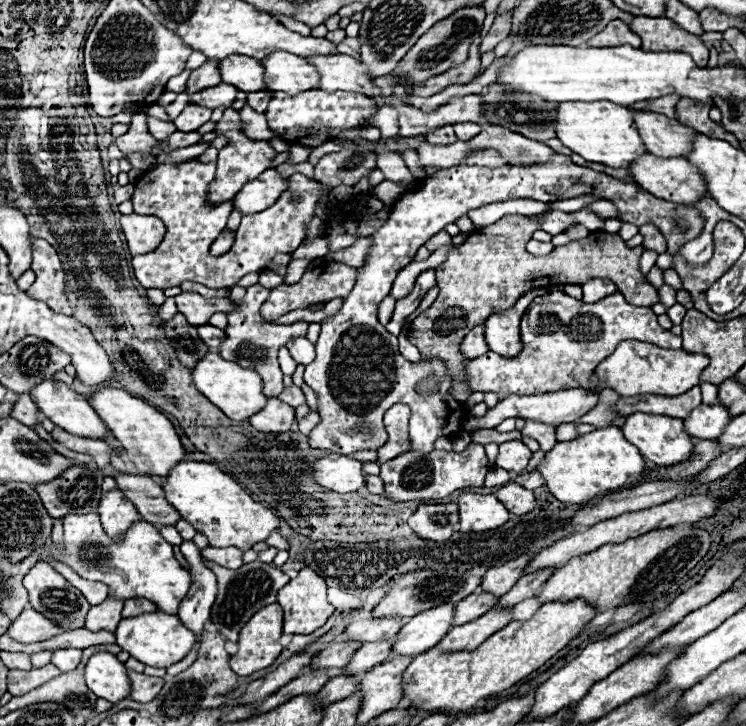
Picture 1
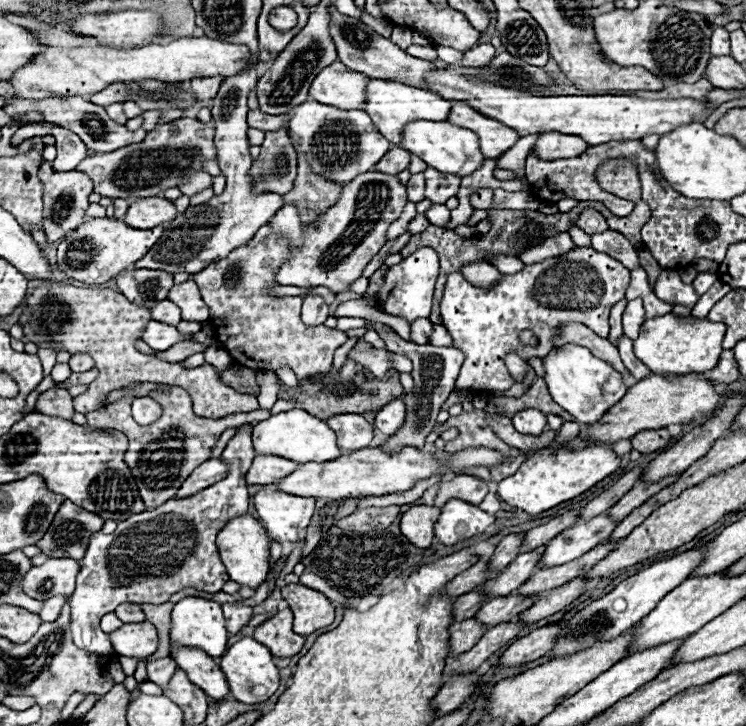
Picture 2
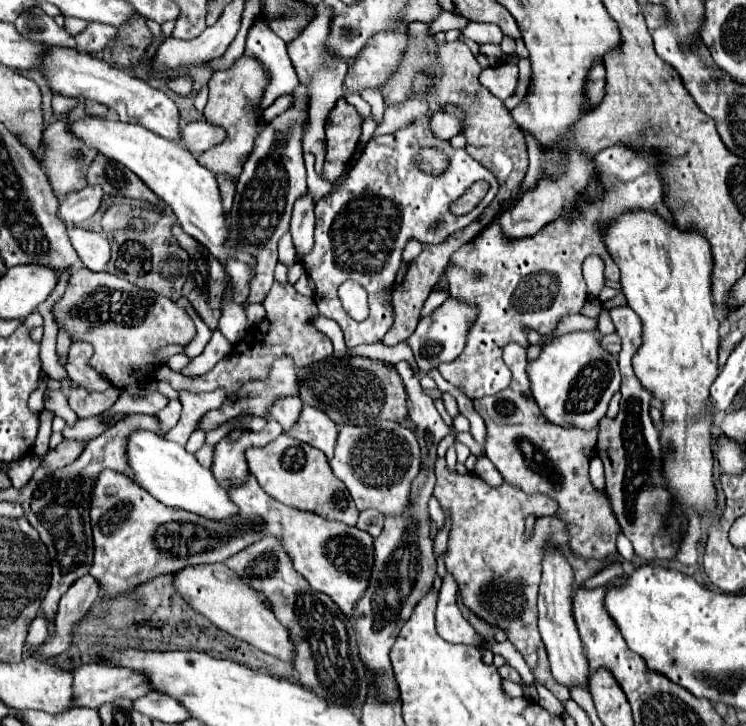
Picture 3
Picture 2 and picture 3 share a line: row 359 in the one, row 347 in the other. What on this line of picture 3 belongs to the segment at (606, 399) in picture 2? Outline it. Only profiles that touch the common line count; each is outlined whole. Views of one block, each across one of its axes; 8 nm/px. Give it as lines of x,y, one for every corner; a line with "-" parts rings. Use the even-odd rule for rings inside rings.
570,332
546,344
540,356
528,364
532,396
542,416
556,426
592,430
606,416
610,398
620,388
616,358
598,344
598,332

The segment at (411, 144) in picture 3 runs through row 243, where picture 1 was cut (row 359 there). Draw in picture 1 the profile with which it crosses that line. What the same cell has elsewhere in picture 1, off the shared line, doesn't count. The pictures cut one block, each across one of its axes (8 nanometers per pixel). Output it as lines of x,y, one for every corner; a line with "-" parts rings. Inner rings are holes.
492,150
492,158
488,152
480,152
472,154
472,158
466,158
460,166
438,170
434,176
422,180
416,192
404,194
404,198
394,204
388,222
376,234
372,234
374,246
368,252
366,264
358,268
358,280
354,290
350,292
350,296
344,298
344,306
340,308
340,312
322,322
320,338
316,342
316,358
312,364
306,366
304,372
306,384
318,394
318,414
322,416
322,422
308,436
310,446
344,456
350,456
358,450
378,450
388,442
382,416
394,404
408,404
412,410
408,424
408,452
426,454
434,450
434,442
438,438
456,436
462,430
466,410
462,402
458,402
450,394
452,378
446,376
446,364
440,358
408,362
398,352
398,338
378,322
378,304
388,296
396,274
406,264
410,264
416,250
424,246
424,242
428,242
434,234
444,230
448,224
456,222
456,218
460,218
462,214
468,214
470,210
486,204
504,202
512,198
556,202
580,194
596,194
604,200
612,200
620,210
622,222
630,222
636,226
650,222
658,226
667,241
667,252
680,260
684,260
682,256
678,256
680,248
702,232
702,218
692,206
664,202
640,190
636,182
616,180
604,172
578,166
562,154
554,154
554,158
546,164
516,168
500,160
498,154
-
682,222
686,230
680,228
-
430,372
436,372
442,378
440,392
430,396
428,400
416,400
416,382
428,376
-
356,426
362,426
364,430
356,432

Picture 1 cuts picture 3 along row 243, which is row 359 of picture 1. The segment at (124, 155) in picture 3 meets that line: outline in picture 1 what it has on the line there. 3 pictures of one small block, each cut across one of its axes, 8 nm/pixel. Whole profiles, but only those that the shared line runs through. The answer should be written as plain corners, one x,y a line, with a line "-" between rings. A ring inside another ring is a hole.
208,352
204,358
198,360
198,364
192,368
192,382
198,392
202,392
232,420
246,420
248,414
254,414
256,410
260,410
260,406
264,406
266,396
262,394
262,378
254,370
224,360
216,352

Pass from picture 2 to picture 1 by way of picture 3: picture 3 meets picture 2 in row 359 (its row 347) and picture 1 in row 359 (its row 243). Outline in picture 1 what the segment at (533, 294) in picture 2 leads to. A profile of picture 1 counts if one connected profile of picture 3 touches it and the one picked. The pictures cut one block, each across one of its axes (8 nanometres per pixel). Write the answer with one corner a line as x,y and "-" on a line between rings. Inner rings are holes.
550,292
534,298
524,318
528,326
520,326
524,344
520,356
505,358
488,352
466,362
466,376
472,392
494,392
504,400
512,394
524,396
568,388
590,388
592,370
608,358
622,340
650,342
668,350
682,348
682,338
664,330
652,308
632,306
620,292
594,304
574,300
564,292
-
574,320
576,326
572,326

